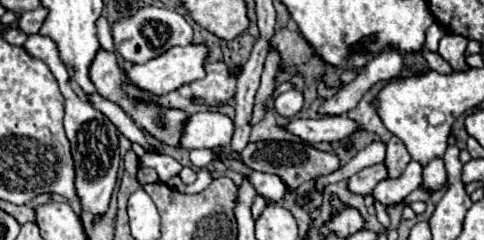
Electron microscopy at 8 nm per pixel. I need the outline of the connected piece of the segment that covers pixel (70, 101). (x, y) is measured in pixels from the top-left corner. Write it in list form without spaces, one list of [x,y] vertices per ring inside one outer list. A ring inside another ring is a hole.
[[[31,34],[23,46],[33,58],[45,62],[51,72],[55,74],[61,94],[65,98],[65,132],[67,138],[71,142],[71,154],[75,160],[75,186],[77,186],[77,194],[81,198],[81,204],[85,210],[91,210],[93,214],[105,214],[111,192],[115,188],[115,180],[117,180],[117,168],[119,168],[119,136],[117,136],[117,128],[115,124],[101,114],[99,110],[95,110],[89,100],[85,100],[83,96],[79,96],[71,82],[69,82],[69,72],[67,68],[61,64],[59,60],[59,52],[57,46],[53,44],[53,40],[39,36],[39,34]]]

